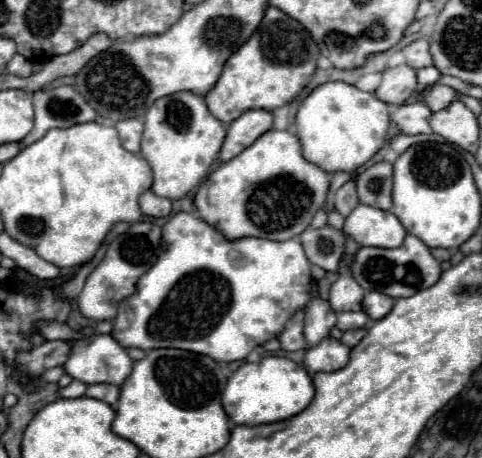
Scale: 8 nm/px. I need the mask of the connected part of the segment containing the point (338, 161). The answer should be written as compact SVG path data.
M323 83L299 105L295 133L301 141L303 157L327 173L355 171L365 165L385 143L389 129L389 105L373 93L359 91L349 83Z

